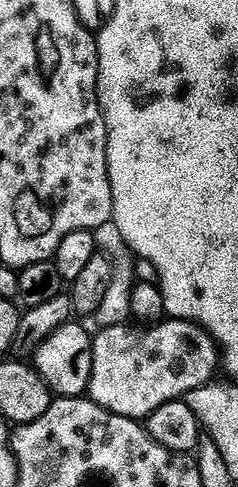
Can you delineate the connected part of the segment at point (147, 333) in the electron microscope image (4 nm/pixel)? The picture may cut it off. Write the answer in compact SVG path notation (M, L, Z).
M163 319L152 326L130 328L126 324L103 328L99 336L93 337L94 361L92 362L92 378L88 389L89 399L114 412L118 416L126 416L129 420L141 421L148 418L160 406L170 404L174 400L186 397L192 390L205 388L215 379L214 371L220 368L220 348L213 336L200 324L193 320Z

